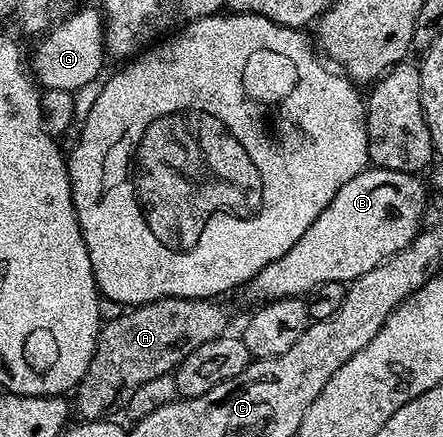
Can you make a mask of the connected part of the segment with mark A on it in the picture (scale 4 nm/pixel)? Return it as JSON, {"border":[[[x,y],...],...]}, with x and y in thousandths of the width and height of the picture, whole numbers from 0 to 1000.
{"border":[[[384,677],[370,686],[348,686],[334,696],[316,696],[298,703],[293,709],[280,709],[269,728],[255,728],[253,735],[235,739],[223,753],[223,771],[214,785],[214,808],[210,819],[201,828],[196,840],[196,858],[178,872],[174,886],[167,890],[165,908],[169,906],[169,924],[165,915],[165,934],[181,943],[181,954],[187,961],[230,961],[253,950],[251,941],[257,934],[275,936],[291,920],[291,911],[300,911],[300,902],[309,902],[309,892],[316,883],[327,883],[327,874],[336,874],[345,865],[357,860],[372,860],[393,854],[395,844],[404,840],[404,831],[418,819],[427,819],[427,810],[436,810],[436,801],[445,801],[445,792],[454,792],[463,783],[474,778],[488,778],[494,769],[506,767],[515,757],[512,751],[512,714],[494,698],[492,684],[479,682],[472,686],[429,686],[427,682],[400,682],[397,677]]]}

